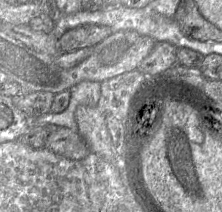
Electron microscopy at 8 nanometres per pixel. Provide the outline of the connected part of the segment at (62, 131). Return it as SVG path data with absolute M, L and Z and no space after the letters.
M66 127L55 128L49 134L44 147L55 154L77 161L84 159L90 152L79 132Z

